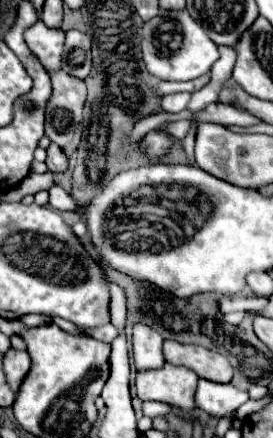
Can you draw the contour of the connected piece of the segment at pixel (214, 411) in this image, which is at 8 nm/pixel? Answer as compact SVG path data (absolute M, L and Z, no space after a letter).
M206 379L198 381L196 391L196 405L212 417L226 417L234 415L236 409L248 401L248 393L236 389L230 383L212 383Z

